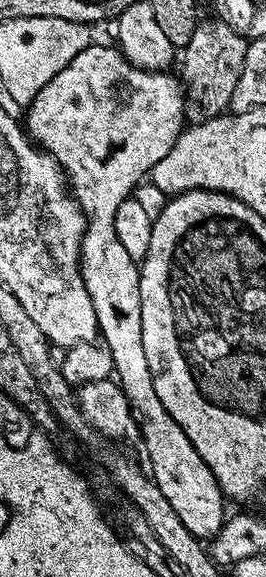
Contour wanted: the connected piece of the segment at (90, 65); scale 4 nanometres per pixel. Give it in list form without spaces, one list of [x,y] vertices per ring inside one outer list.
[[[91,44],[55,75],[25,110],[24,129],[30,140],[43,153],[49,153],[61,167],[68,188],[86,217],[80,254],[84,287],[96,311],[101,344],[112,355],[113,376],[124,391],[126,402],[130,404],[130,410],[134,412],[138,422],[140,442],[146,448],[145,464],[148,472],[154,478],[156,487],[160,487],[164,499],[168,499],[172,511],[176,511],[180,523],[184,523],[184,527],[188,527],[194,537],[209,539],[216,535],[216,531],[220,531],[228,516],[228,509],[222,506],[224,498],[216,483],[216,475],[212,475],[208,463],[200,459],[200,451],[192,447],[188,435],[180,431],[180,423],[176,423],[176,419],[172,419],[172,415],[164,411],[164,403],[160,403],[156,387],[152,387],[152,371],[148,371],[140,327],[140,265],[129,257],[118,241],[114,224],[120,203],[132,197],[135,192],[133,189],[141,181],[147,180],[152,167],[156,167],[156,163],[160,163],[160,159],[164,159],[164,155],[172,151],[176,139],[182,134],[184,89],[177,76],[169,77],[171,74],[166,71],[147,71],[136,67],[123,55],[121,49],[110,45]]]

